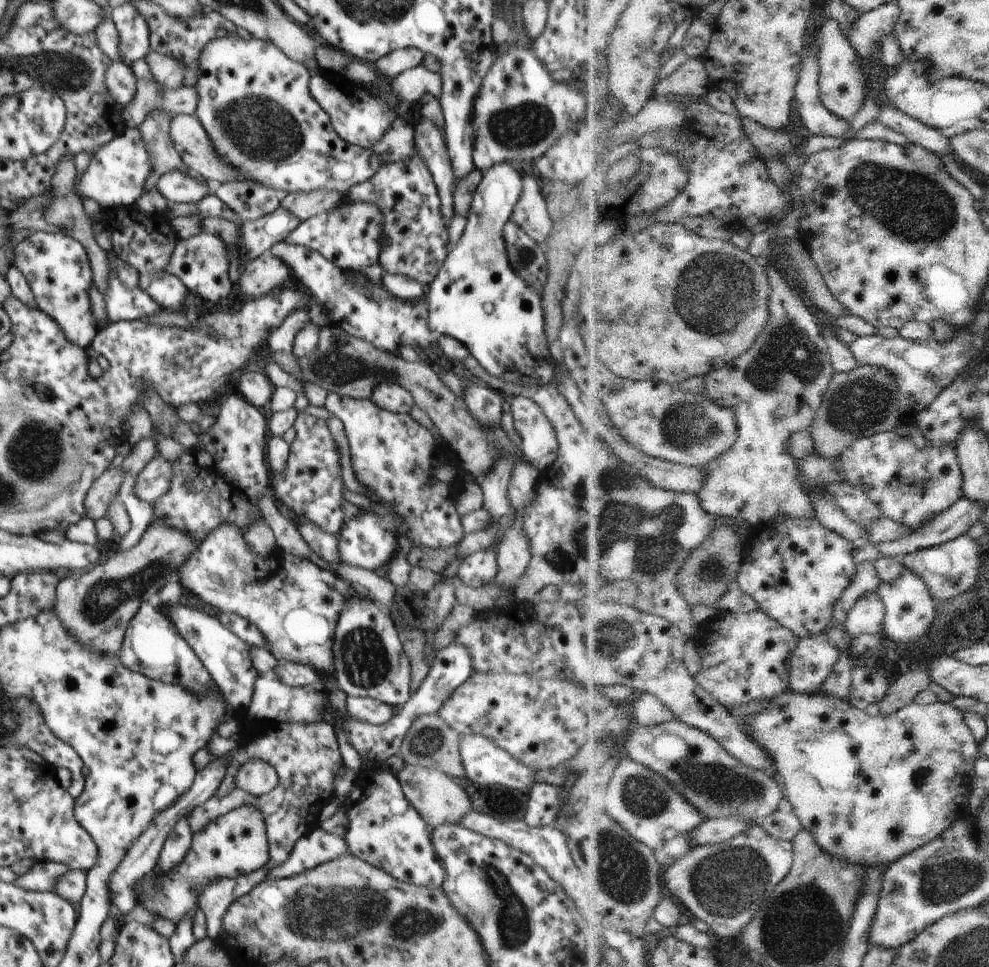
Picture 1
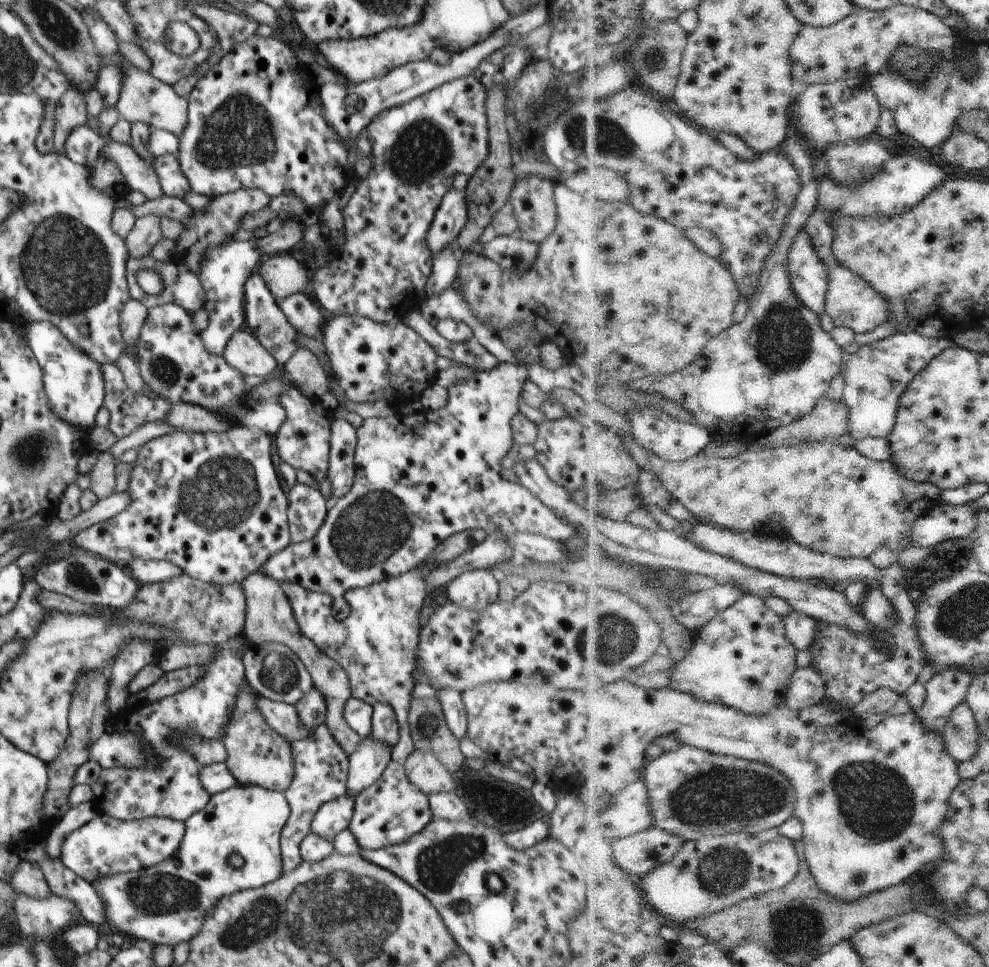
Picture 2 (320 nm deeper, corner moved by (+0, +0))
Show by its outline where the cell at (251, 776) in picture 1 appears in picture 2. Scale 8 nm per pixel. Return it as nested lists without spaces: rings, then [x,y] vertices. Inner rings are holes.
[[[242,683],[229,723],[223,728],[223,745],[227,750],[225,763],[240,785],[258,785],[271,791],[284,792],[295,773],[291,742],[266,722],[258,708],[258,700],[251,685]]]

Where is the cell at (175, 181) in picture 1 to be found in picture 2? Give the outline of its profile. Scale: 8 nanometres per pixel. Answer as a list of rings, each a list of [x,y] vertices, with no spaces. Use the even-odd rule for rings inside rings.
[[[110,141],[110,144],[106,144],[99,154],[118,166],[118,170],[124,174],[131,191],[144,194],[148,200],[164,195],[154,164],[148,164],[144,158],[140,158],[134,148]]]

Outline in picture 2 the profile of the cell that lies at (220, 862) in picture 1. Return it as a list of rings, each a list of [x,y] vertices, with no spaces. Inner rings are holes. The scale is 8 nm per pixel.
[[[236,784],[210,796],[209,803],[202,810],[185,820],[185,836],[173,858],[139,871],[104,875],[91,882],[105,904],[105,921],[114,932],[120,932],[132,941],[142,939],[152,945],[171,947],[188,943],[200,932],[204,917],[220,899],[236,891],[260,888],[282,876],[280,839],[290,813],[290,805],[283,792],[258,785]],[[232,854],[242,856],[242,868],[232,868],[228,864]]]

